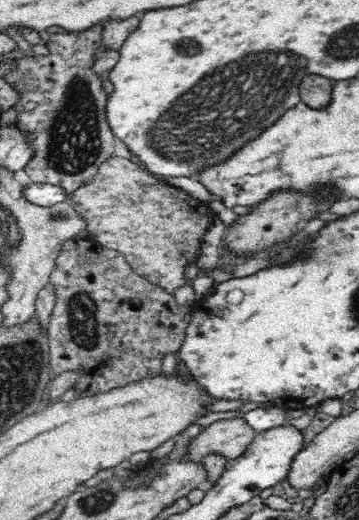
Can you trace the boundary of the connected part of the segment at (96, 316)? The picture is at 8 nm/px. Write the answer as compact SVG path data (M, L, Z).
M75 237L63 245L61 252L59 252L56 258L55 266L50 276L50 282L55 288L56 296L53 316L51 316L51 321L49 321L50 366L53 377L59 376L59 374L65 374L65 372L80 374L73 386L76 389L75 398L93 396L102 392L107 392L115 387L125 386L126 384L143 378L149 378L149 376L157 376L157 374L163 373L164 366L163 363L161 363L162 356L178 352L185 339L186 329L193 319L191 307L187 308L187 306L180 306L177 304L175 297L171 295L171 293L165 291L163 287L149 282L149 279L145 279L145 277L133 271L133 267L127 264L127 261L119 252L103 247L103 245L99 244L97 239L93 237L84 239Z

